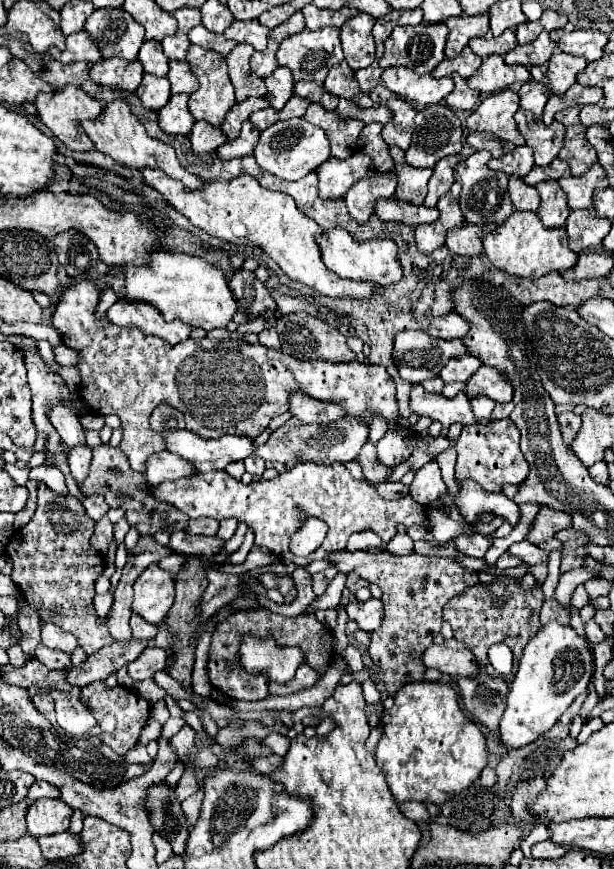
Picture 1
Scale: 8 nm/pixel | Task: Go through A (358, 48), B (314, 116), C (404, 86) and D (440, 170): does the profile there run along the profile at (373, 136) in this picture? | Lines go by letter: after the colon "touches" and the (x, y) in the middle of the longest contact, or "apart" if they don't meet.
A: apart
B: touches (358, 136)
C: apart
D: apart

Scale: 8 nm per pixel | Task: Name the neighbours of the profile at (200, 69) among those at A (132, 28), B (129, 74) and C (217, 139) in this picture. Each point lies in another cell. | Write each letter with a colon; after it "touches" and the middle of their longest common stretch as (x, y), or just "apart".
A: apart
B: apart
C: touches (208, 122)

